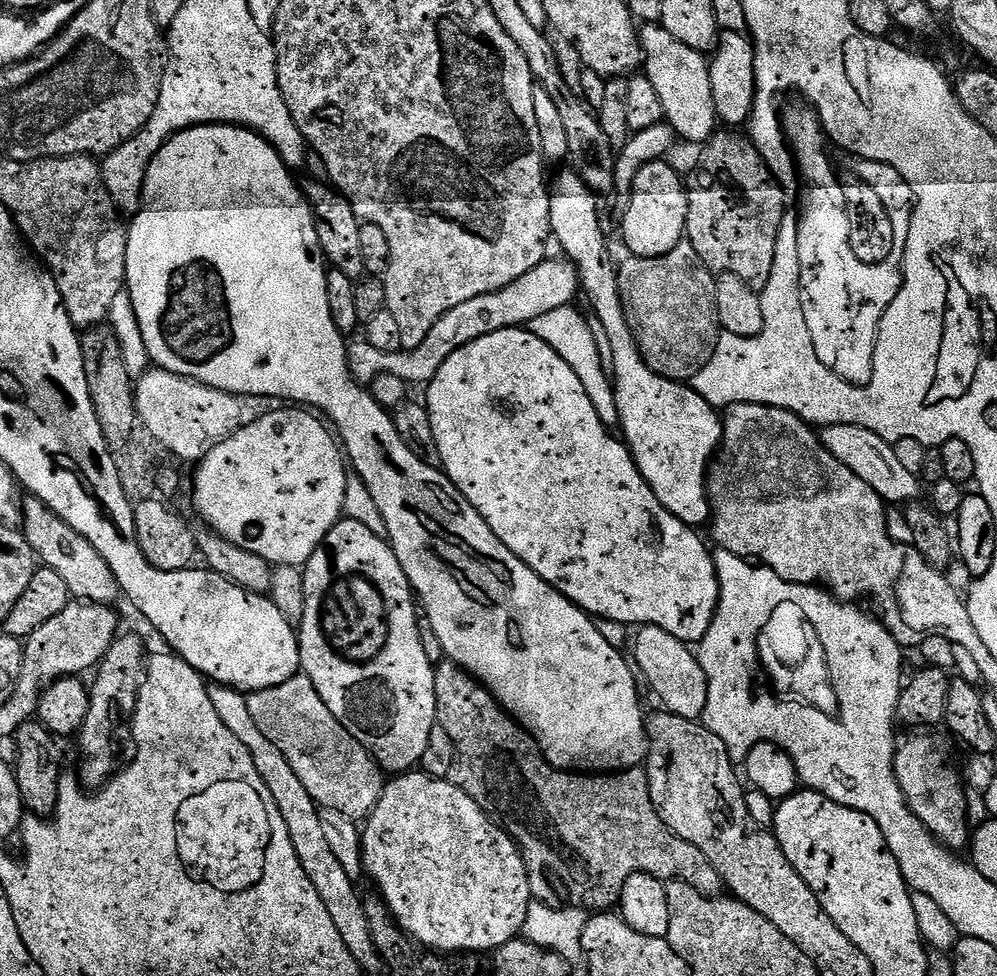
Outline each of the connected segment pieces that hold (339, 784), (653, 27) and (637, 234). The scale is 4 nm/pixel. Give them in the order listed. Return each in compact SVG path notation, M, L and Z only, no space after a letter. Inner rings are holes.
M294 675L282 682L282 686L270 686L266 690L247 693L247 698L250 715L258 725L258 730L262 730L262 734L266 734L266 738L270 738L278 750L282 750L286 762L294 766L294 774L298 774L302 786L310 790L310 798L314 798L321 808L338 810L357 822L372 813L384 789L386 773L368 753L366 746L362 746L362 742L358 742L358 738L354 738L354 734L350 734L350 730L342 726L334 714L330 714L330 706L318 698L318 690L314 690L314 682L310 682L308 676Z
M659 22L644 24L639 29L639 34L640 45L644 51L642 68L650 78L650 82L654 82L654 90L658 90L658 98L662 98L665 121L681 141L689 140L690 143L696 144L695 146L703 145L718 128L716 111L714 110L714 90L710 90L709 57L703 52L678 42L678 38L674 38L674 34L666 31L663 24Z
M655 160L642 166L636 172L632 183L632 191L627 197L628 209L624 212L624 244L633 256L642 258L658 258L662 254L670 254L678 242L685 239L688 226L688 194L685 181L664 160Z

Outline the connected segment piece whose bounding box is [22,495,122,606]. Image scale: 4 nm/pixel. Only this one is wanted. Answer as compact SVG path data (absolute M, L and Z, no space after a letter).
M29 495L22 504L22 531L28 539L32 553L43 567L54 570L54 574L66 582L66 590L73 601L85 604L115 605L116 599L121 599L122 593L114 578L114 570L106 566L106 558L86 542L84 536L66 526L50 506L46 506L36 496Z

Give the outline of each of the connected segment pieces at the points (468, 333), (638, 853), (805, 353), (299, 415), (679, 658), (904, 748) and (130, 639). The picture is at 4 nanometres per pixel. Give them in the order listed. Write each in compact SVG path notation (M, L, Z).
M546 258L534 270L522 274L510 286L506 286L497 292L487 292L478 298L470 298L470 302L462 302L462 306L454 306L422 338L418 346L399 352L383 352L376 347L370 346L366 338L360 340L349 339L348 345L348 365L350 374L355 380L365 386L370 386L374 378L379 376L393 376L402 378L408 385L426 386L442 370L442 362L454 354L462 346L482 338L486 334L494 334L498 330L507 328L519 328L526 326L534 318L541 314L550 314L550 310L569 307L572 300L581 291L580 275L576 273L576 266L567 258Z
M447 658L437 663L435 670L436 722L442 730L446 730L446 734L450 734L450 742L454 742L454 750L456 751L452 775L450 777L452 784L461 788L466 794L470 794L470 798L474 798L474 802L478 802L480 809L491 820L496 821L501 828L507 831L509 836L522 842L522 855L524 865L528 871L530 890L533 897L539 903L551 904L553 906L567 906L569 908L583 908L585 910L612 910L621 903L623 888L627 880L636 872L645 872L647 875L652 875L655 879L663 882L675 879L681 880L690 886L694 886L694 890L698 890L703 896L721 895L722 881L720 875L718 874L718 870L714 870L714 866L710 866L706 854L702 854L702 850L698 850L698 846L690 846L690 842L678 838L678 834L674 834L666 826L666 822L662 822L658 810L654 810L654 802L650 798L648 774L643 767L625 768L624 771L615 774L581 774L578 772L565 772L559 768L555 768L553 764L545 760L544 753L540 751L536 739L524 728L520 727L500 707L500 703L484 689L484 685L479 684L473 676L469 676L463 668L460 668L454 661Z
M785 214L782 218L782 226L778 230L778 242L774 246L774 266L770 269L770 282L766 282L763 292L760 293L764 319L762 330L757 336L750 338L742 338L738 334L721 331L718 346L714 350L714 358L710 358L710 362L706 362L706 366L702 366L698 374L694 374L690 386L717 410L723 410L728 405L738 402L754 402L771 408L790 410L813 426L829 424L858 426L860 390L844 386L836 376L826 372L824 366L816 360L816 342L814 342L812 329L808 325L808 318L802 310L800 301L797 227L797 221L791 215Z
M280 406L277 412L268 412L257 420L241 426L238 431L218 442L199 462L196 468L196 489L192 492L192 500L196 503L196 512L201 516L207 527L215 530L223 540L234 542L234 546L242 546L242 550L250 550L250 554L258 554L258 558L266 558L270 565L285 564L286 566L303 566L318 550L320 543L330 534L330 530L344 516L344 499L346 498L346 482L350 472L346 467L346 456L334 435L333 429L319 415L305 410L300 406Z
M644 626L635 633L637 669L648 679L652 692L661 700L663 707L669 712L678 714L687 720L699 721L706 710L706 694L708 683L702 670L697 653L689 645L684 644L674 634L666 634L658 626Z
M916 730L913 736L899 741L896 746L896 781L908 803L908 809L930 830L946 848L967 849L970 844L968 794L966 783L952 761L951 735L940 730Z
M117 635L110 650L106 650L106 654L95 669L96 681L90 684L86 718L78 733L78 741L80 740L78 779L85 789L103 788L121 767L125 759L124 751L127 748L129 751L130 741L133 739L131 727L125 724L131 721L132 711L136 709L138 694L144 685L145 671L146 651L144 652L143 642L136 636Z

